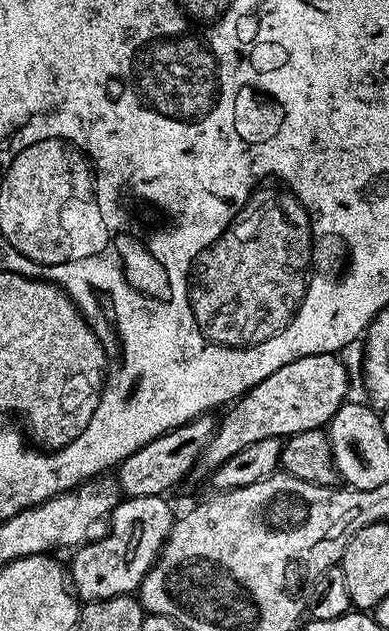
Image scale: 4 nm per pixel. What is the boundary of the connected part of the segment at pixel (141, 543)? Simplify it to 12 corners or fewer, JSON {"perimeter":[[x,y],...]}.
{"perimeter":[[160,494],[122,497],[72,551],[78,599],[140,591],[175,521]]}

